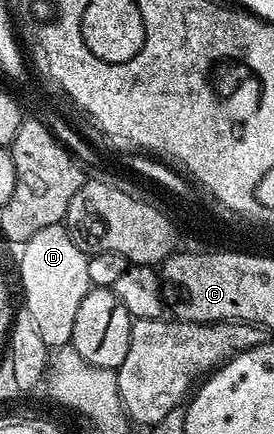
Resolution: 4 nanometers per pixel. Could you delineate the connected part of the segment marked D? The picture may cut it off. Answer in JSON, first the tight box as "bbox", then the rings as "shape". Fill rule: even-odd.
{"bbox":[19,224,93,351],"shape":[[[66,224],[50,225],[37,235],[33,235],[28,241],[22,242],[23,254],[19,257],[19,281],[23,284],[22,304],[33,315],[37,325],[37,331],[47,344],[48,350],[58,351],[70,346],[73,335],[73,318],[77,315],[77,307],[81,307],[81,299],[93,288],[89,279],[88,254],[82,245],[78,245],[75,238],[71,236]]]}

